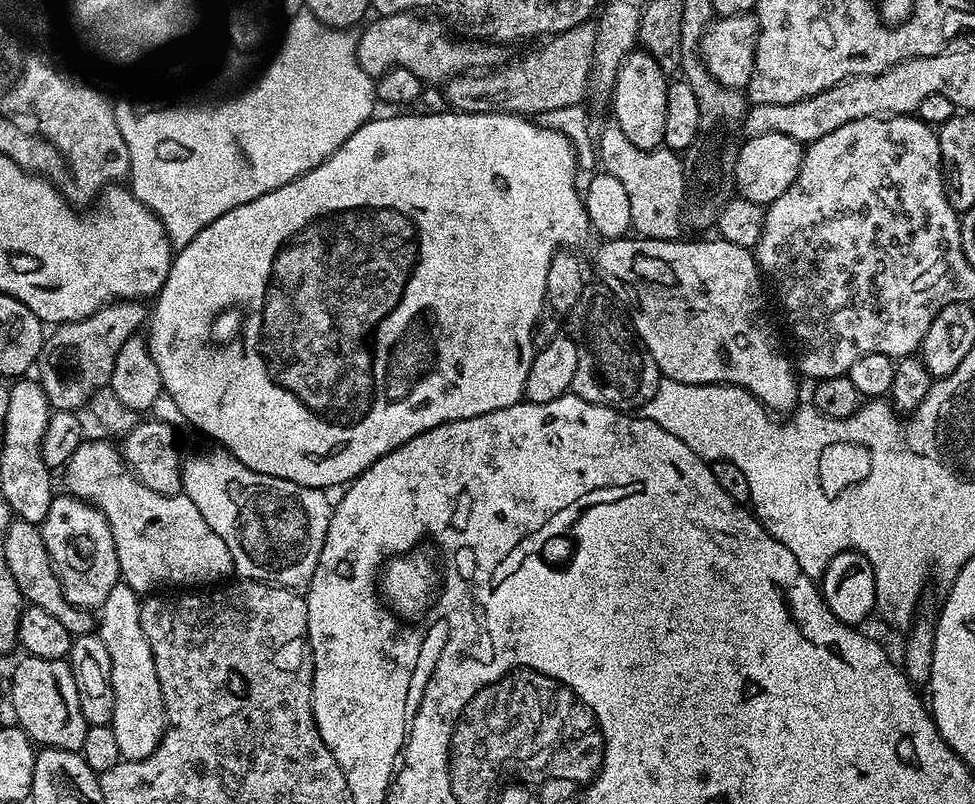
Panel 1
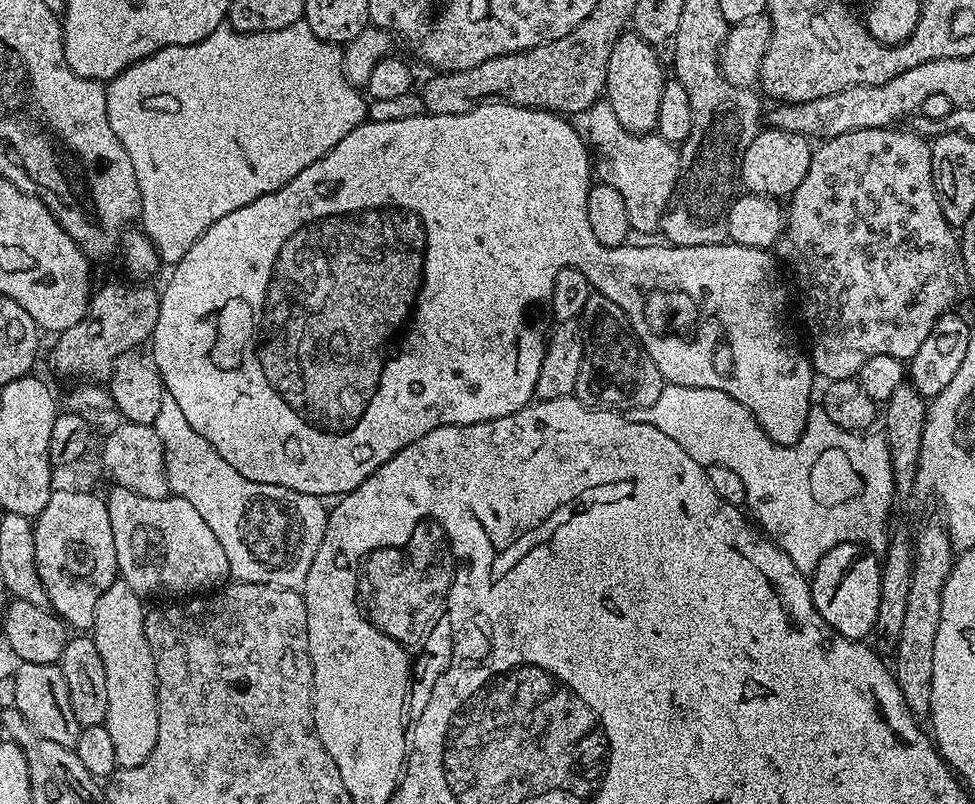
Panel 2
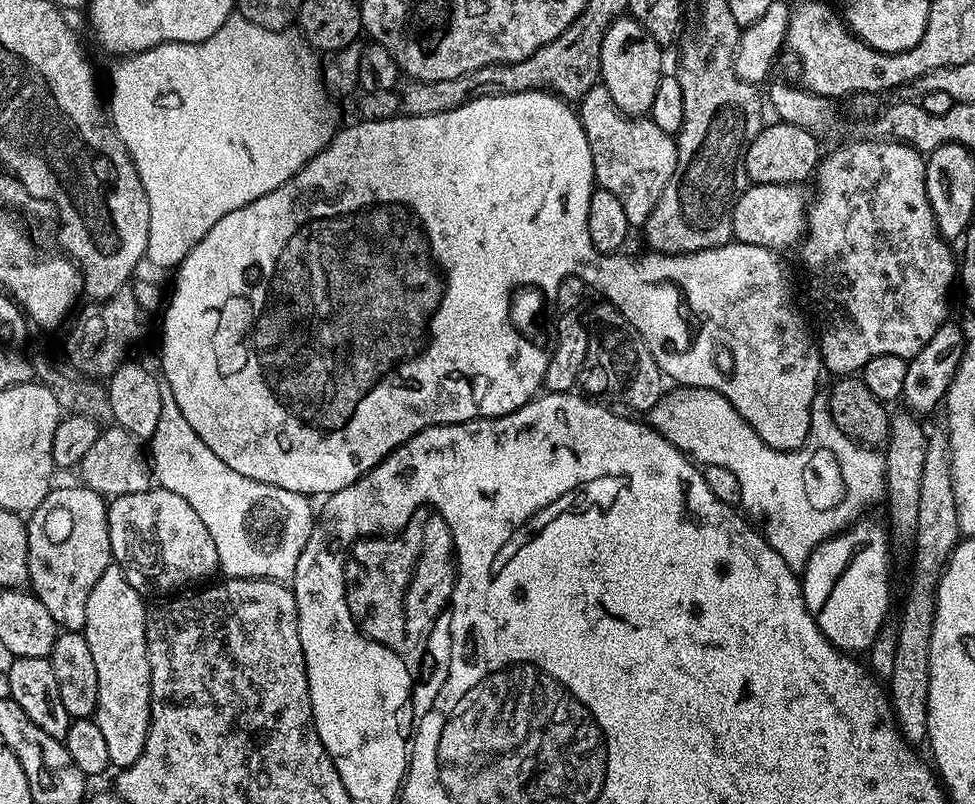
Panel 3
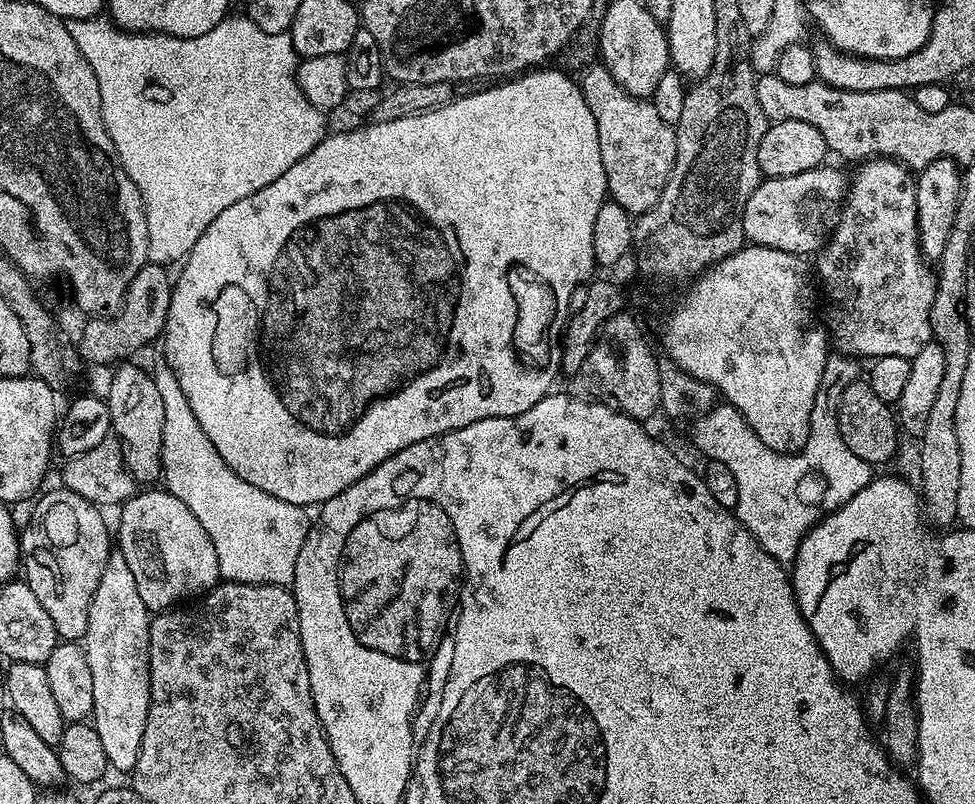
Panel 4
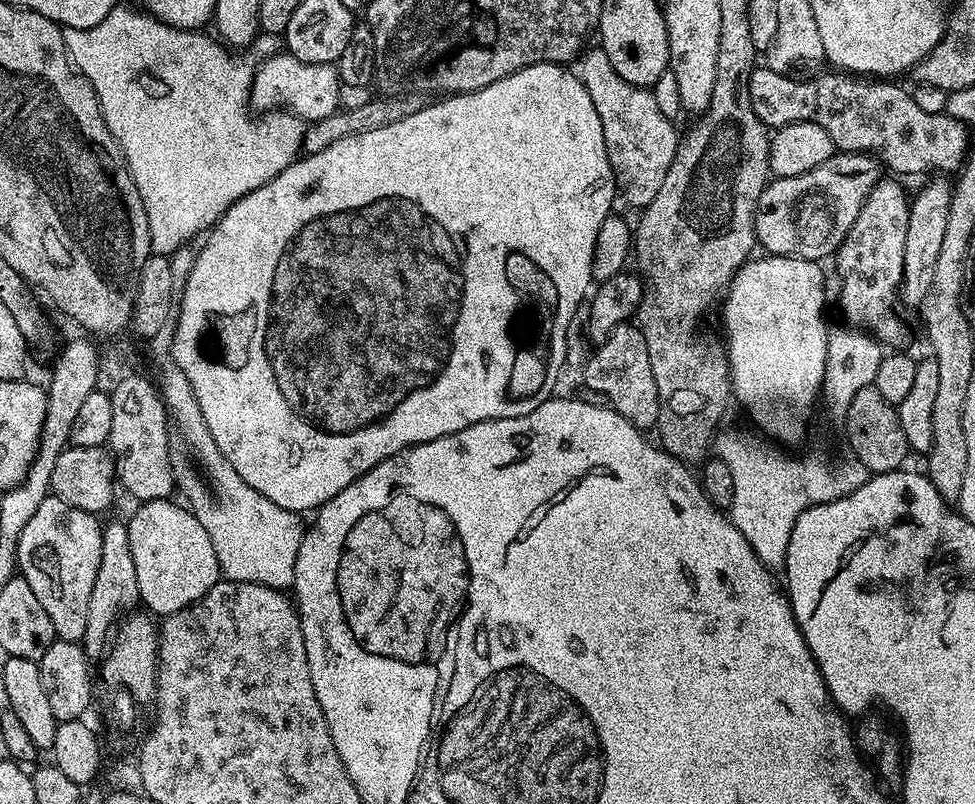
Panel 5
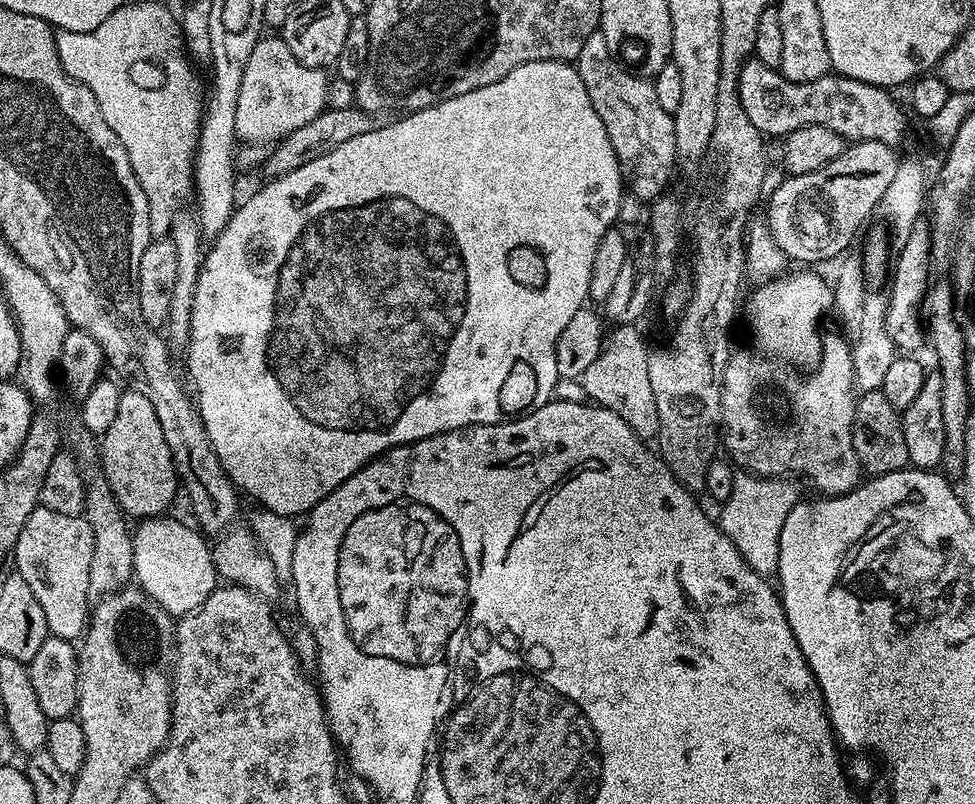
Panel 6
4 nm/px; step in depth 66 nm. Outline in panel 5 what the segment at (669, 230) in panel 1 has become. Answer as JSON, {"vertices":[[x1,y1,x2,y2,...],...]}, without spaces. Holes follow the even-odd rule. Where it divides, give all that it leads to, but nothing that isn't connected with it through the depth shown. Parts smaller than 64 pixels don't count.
{"vertices":[[590,48,579,57,578,75,586,86,586,94,590,94,590,102,594,102,594,110,598,110,598,118,602,118,602,138,606,142,608,161,616,179,619,195,626,203,633,204,636,210,642,210,650,202,654,202,654,194,658,194,662,182,666,182,666,170,670,170,670,162,674,162,676,157,677,125,668,120,666,114,662,114,662,110,658,110,658,102,654,102,649,89,634,86,626,82,626,78,618,75,618,70,610,66,610,58,606,58,603,48]]}

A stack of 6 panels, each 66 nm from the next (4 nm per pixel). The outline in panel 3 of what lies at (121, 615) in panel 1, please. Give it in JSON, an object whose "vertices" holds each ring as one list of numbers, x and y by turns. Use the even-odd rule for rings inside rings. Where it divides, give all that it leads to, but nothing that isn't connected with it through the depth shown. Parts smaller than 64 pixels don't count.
{"vertices":[[109,566,86,602,83,636,94,654,98,670,98,706,94,717,106,741,112,768,123,770,144,755,148,727,152,725,152,671,148,661,145,597,124,577,119,567]]}

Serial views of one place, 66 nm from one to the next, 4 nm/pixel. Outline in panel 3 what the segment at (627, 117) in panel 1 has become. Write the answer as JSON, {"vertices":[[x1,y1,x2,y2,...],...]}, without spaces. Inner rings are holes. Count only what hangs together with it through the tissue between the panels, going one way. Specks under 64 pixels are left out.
{"vertices":[[625,14,618,17,606,30,602,38,602,62,600,79,610,90,610,96,621,112,628,116,644,118,654,106,654,93,662,75,660,67,664,64,661,45,645,30,639,21]]}

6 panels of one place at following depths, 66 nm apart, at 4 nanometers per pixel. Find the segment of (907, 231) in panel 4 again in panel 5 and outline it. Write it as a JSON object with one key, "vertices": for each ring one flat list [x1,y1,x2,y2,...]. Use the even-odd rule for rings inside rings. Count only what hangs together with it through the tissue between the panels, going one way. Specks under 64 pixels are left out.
{"vertices":[[881,178,874,186,874,190,866,198,858,218,854,220,854,226,850,226,850,234,836,249,834,261,840,271,840,308,849,325,859,325,875,336,881,345,889,344,892,350,900,350,905,347,908,340,908,328,896,317,896,300,898,304,898,289,904,283,904,255,906,254,906,226,910,211,909,193,904,193,901,181,896,178]]}

